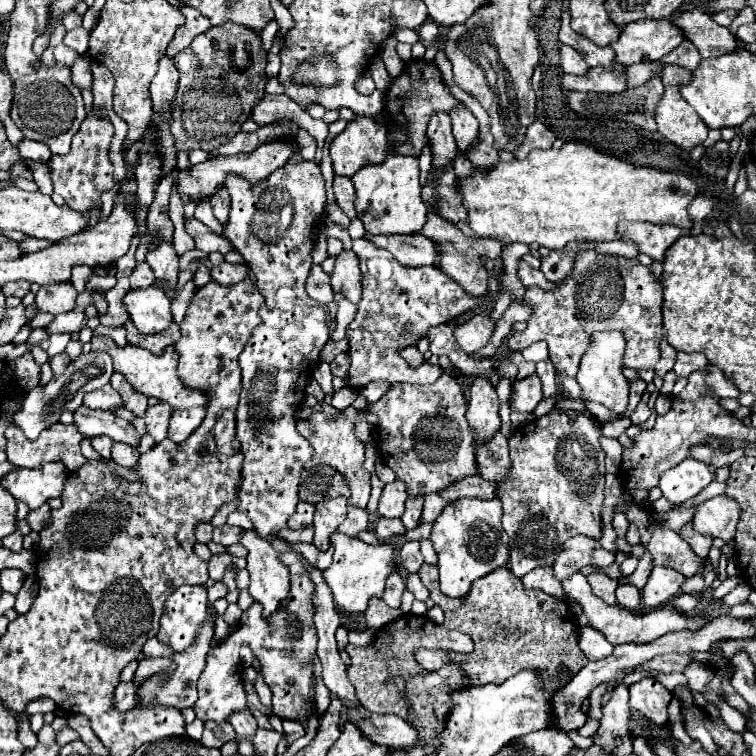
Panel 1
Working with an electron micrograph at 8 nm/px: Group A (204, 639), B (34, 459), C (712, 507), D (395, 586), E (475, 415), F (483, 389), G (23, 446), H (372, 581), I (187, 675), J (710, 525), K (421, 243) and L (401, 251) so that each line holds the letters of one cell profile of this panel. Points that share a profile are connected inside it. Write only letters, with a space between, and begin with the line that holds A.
A I
B G
C J
D
E F
H
K L

